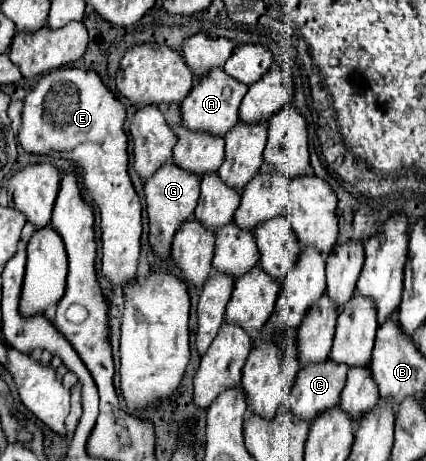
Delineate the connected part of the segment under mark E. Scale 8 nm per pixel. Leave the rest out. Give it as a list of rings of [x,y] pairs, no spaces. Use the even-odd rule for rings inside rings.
[[[56,68],[46,74],[42,74],[34,88],[24,98],[24,110],[20,118],[20,132],[18,140],[24,146],[24,150],[32,152],[46,152],[62,158],[72,158],[74,168],[82,174],[84,186],[92,200],[98,204],[102,222],[102,272],[114,284],[114,290],[122,292],[124,286],[136,276],[138,270],[138,256],[140,256],[140,234],[142,234],[142,206],[140,198],[134,192],[134,186],[128,176],[128,136],[124,132],[124,120],[126,120],[126,108],[116,98],[114,92],[108,90],[108,86],[100,80],[100,76],[94,70],[84,68]]]

